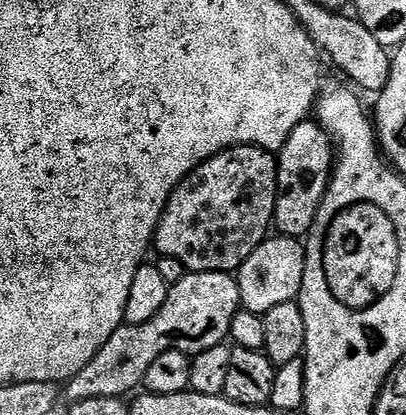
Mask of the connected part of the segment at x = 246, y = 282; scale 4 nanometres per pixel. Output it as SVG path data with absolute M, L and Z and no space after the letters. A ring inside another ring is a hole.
M269 237L262 245L258 245L258 249L250 253L238 272L241 308L256 315L264 315L277 305L299 300L305 250L305 244L296 237Z

